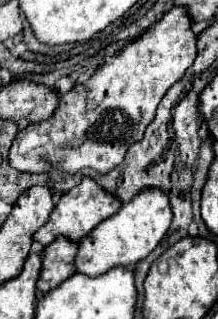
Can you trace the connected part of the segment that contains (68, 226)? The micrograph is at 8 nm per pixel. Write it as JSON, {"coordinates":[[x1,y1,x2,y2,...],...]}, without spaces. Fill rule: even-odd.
{"coordinates":[[84,177,84,179,80,181,80,185,76,185,74,189,70,189,68,193,64,193,64,195,60,197,60,201,56,203,56,207,54,207,50,219,46,221,46,225,42,225,42,227,36,231,34,241,38,241,42,247,46,247,48,243,52,243,52,241,54,241,56,237,60,237,60,235,66,235,66,237,78,241,78,239,82,239,84,235,88,235,98,223,102,223,104,219,112,217,120,207,122,207,122,201,120,201,116,195,104,191,104,187,98,187,98,183,96,183,94,179]]}

